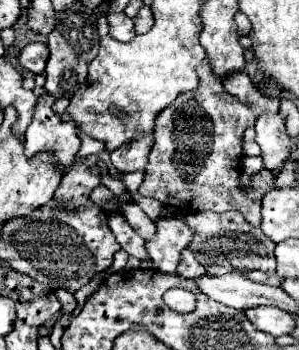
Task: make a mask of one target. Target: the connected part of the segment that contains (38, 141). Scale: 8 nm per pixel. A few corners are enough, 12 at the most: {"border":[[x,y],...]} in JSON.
{"border":[[39,96],[25,132],[25,156],[51,152],[67,172],[81,140],[73,122],[51,110],[55,100]]}

